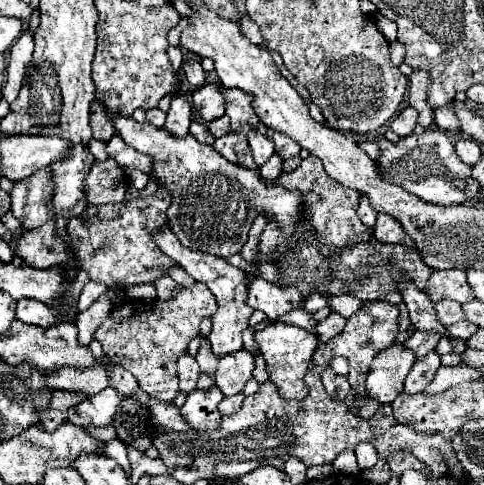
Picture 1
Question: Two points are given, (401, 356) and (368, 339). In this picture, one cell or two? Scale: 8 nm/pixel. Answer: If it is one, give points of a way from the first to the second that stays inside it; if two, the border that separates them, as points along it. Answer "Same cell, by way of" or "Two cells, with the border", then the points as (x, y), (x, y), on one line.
Two cells, with the border (373, 399), (366, 391), (366, 379), (372, 359), (381, 348), (389, 347), (395, 342)

